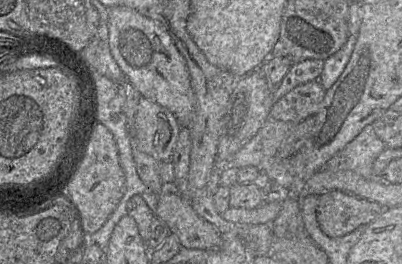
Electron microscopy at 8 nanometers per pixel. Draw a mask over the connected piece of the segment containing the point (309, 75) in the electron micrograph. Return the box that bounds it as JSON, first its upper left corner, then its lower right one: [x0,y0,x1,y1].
[273,59,324,103]

